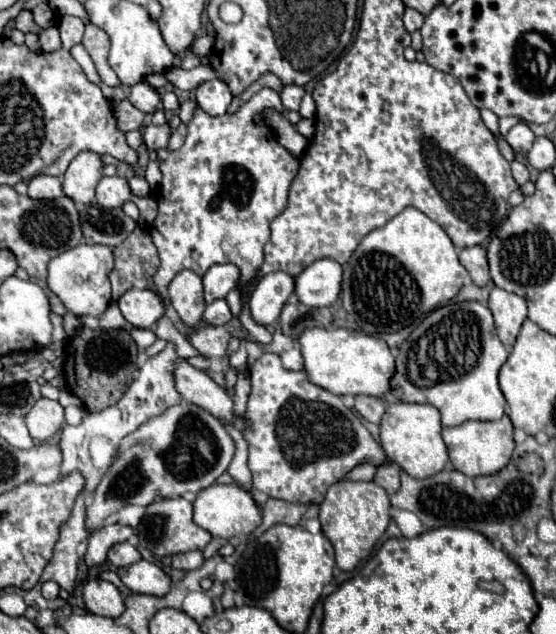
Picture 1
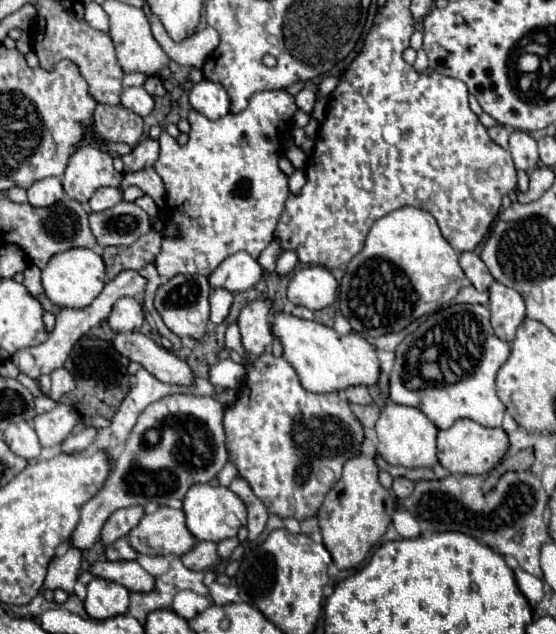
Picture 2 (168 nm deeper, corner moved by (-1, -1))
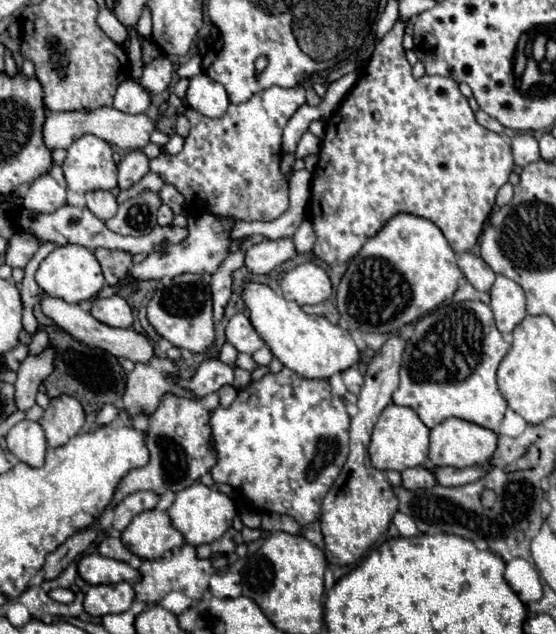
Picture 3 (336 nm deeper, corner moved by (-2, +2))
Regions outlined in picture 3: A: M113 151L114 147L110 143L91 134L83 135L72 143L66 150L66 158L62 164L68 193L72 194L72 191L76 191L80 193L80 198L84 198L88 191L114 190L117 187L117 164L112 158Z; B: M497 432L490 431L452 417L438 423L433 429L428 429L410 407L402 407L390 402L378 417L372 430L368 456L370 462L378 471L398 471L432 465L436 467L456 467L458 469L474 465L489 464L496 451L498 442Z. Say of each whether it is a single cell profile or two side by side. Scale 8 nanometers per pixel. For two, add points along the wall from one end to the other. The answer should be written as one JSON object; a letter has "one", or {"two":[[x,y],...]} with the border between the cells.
{"A":"one","B":{"two":[[430,429],[427,448],[427,459],[429,462]]}}

